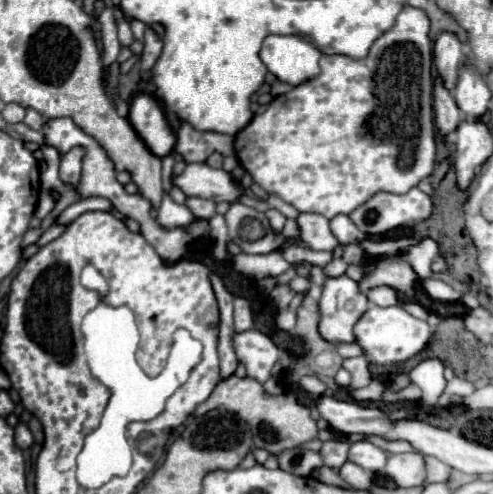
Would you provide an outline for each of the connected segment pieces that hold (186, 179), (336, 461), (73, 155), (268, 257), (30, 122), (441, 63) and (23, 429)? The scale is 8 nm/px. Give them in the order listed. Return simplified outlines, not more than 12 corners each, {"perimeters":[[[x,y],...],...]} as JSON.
{"perimeters":[[[186,164],[172,180],[186,196],[234,202],[242,186],[222,168]],[[328,440],[320,456],[324,466],[338,470],[346,462],[348,444]],[[82,148],[60,160],[60,180],[76,186],[82,172]],[[280,252],[238,254],[232,264],[254,280],[278,276],[290,268]],[[26,110],[24,124],[32,130],[42,130],[46,118],[34,112]],[[442,32],[434,42],[436,74],[446,88],[458,82],[462,42]],[[18,424],[14,436],[20,450],[32,446],[32,432]]]}

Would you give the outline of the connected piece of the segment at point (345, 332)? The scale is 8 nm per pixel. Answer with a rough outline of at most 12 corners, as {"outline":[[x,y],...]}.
{"outline":[[346,274],[326,278],[320,334],[354,342],[368,298]]}

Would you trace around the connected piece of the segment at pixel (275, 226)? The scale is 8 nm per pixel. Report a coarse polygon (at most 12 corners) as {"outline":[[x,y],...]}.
{"outline":[[274,208],[266,210],[266,218],[274,232],[284,228],[284,214]]}

